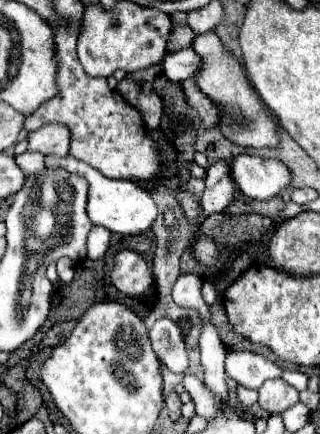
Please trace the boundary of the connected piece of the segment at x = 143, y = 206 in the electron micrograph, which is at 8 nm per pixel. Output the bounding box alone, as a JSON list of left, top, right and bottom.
[45,156,158,236]

